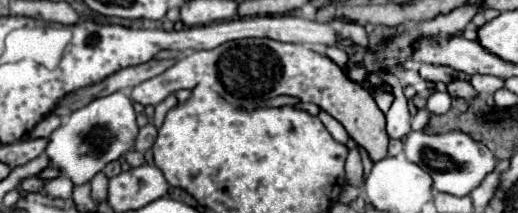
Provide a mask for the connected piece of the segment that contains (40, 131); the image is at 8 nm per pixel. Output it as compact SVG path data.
M50 113L48 117L44 117L32 131L30 137L48 137L48 133L52 133L52 129L58 129L62 125L62 119L56 117L54 113Z

